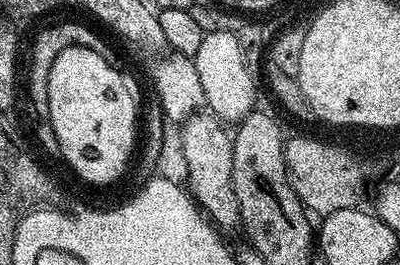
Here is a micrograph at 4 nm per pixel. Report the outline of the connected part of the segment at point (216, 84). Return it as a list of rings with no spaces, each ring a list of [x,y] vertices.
[[[220,29],[217,33],[205,32],[202,47],[198,47],[194,58],[198,77],[202,81],[206,105],[221,122],[239,123],[257,108],[256,81],[257,78],[246,69],[242,47],[235,32]]]

